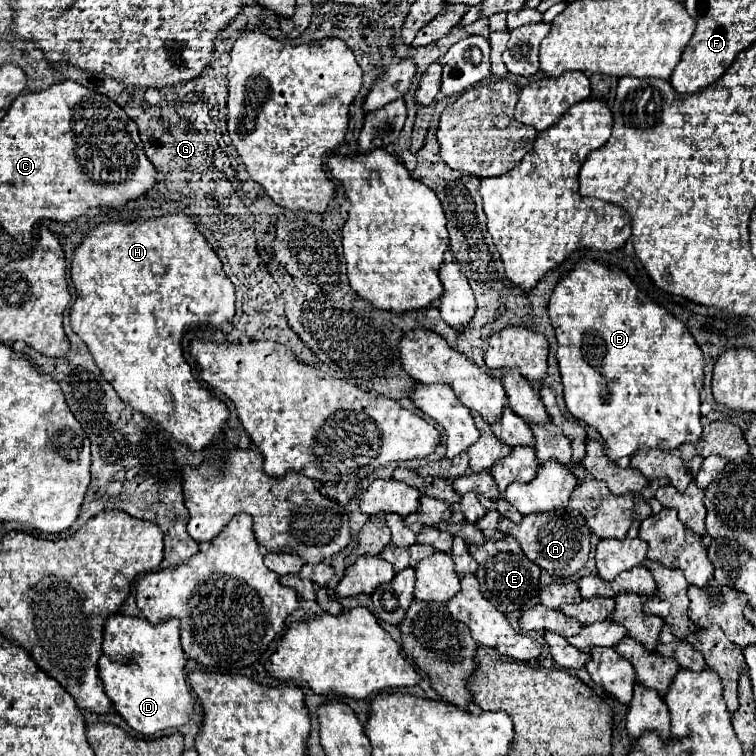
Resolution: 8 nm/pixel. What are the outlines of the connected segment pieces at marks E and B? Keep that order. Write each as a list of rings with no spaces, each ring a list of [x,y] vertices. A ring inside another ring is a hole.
[[[506,536],[502,540],[488,540],[484,546],[472,546],[470,552],[472,556],[480,556],[478,560],[480,568],[476,572],[480,590],[484,598],[488,598],[500,612],[504,614],[522,612],[538,602],[540,568],[524,556],[520,544],[512,536]]]
[[[592,258],[580,260],[554,288],[548,310],[558,340],[558,366],[566,408],[574,418],[598,430],[612,462],[618,464],[632,458],[642,446],[674,452],[682,444],[700,440],[700,388],[704,384],[702,350],[688,328],[640,292],[622,270],[612,270]]]

